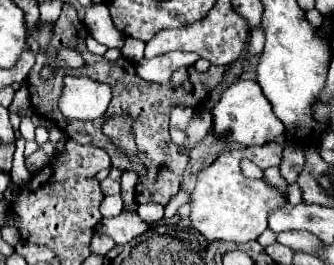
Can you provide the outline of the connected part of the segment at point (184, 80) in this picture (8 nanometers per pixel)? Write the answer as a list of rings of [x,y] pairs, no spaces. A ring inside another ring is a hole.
[[[118,58],[118,62],[114,62],[114,72],[110,76],[112,102],[108,106],[106,116],[90,120],[90,122],[70,120],[64,124],[64,132],[80,144],[94,144],[94,146],[106,150],[108,156],[112,158],[112,166],[120,168],[122,172],[124,170],[136,172],[138,174],[138,184],[136,184],[136,202],[138,204],[146,204],[146,202],[166,204],[180,188],[184,168],[190,160],[190,156],[182,150],[182,146],[178,146],[170,140],[170,134],[168,134],[170,112],[176,106],[190,106],[194,110],[198,108],[198,104],[203,106],[210,96],[210,90],[214,90],[218,86],[228,68],[228,65],[211,65],[205,73],[201,73],[193,65],[180,67],[172,75],[172,83],[156,84],[156,82],[148,82],[148,80],[140,78],[136,74],[136,64],[132,60]],[[126,112],[130,112],[134,116],[134,134],[136,134],[136,144],[138,144],[138,158],[134,158],[134,160],[124,158],[114,148],[110,138],[106,138],[102,132],[102,122],[106,118],[110,118],[114,114],[126,114]],[[164,140],[166,140],[166,156],[164,156]]]

